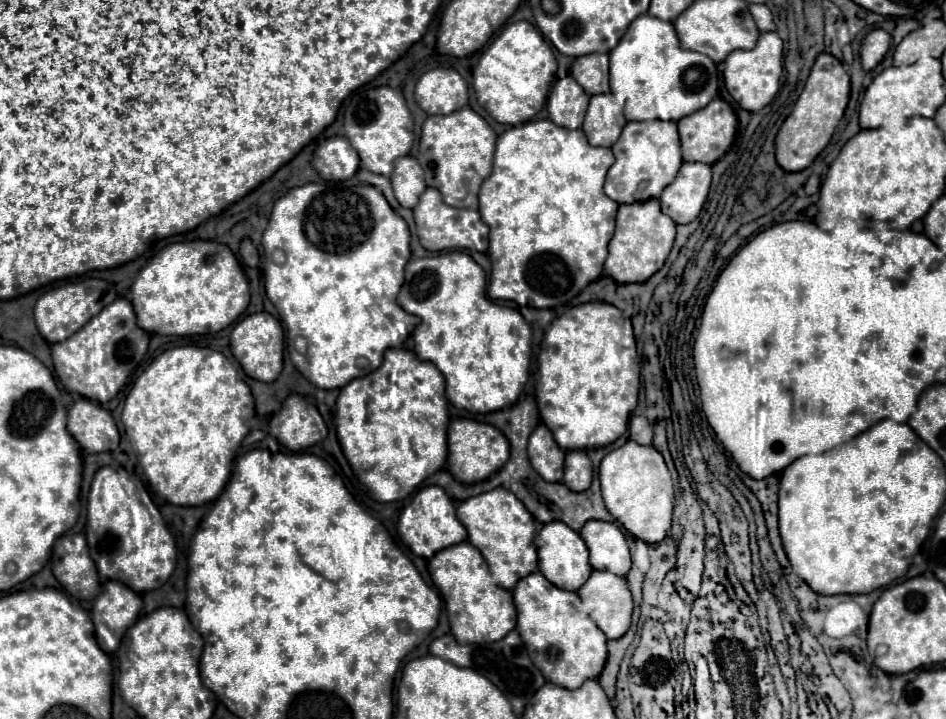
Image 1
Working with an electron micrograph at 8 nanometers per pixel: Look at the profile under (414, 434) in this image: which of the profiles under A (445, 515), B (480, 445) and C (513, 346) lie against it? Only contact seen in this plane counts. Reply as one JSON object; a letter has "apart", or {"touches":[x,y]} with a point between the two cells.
{"A":{"touches":[414,492]},"B":{"touches":[446,443]},"C":{"touches":[438,370]}}

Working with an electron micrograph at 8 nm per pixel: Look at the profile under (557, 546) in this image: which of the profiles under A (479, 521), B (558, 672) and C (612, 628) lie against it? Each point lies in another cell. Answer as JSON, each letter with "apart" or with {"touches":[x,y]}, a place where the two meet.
{"A":{"touches":[536,548]},"B":{"touches":[551,582]},"C":{"touches":[585,580]}}

